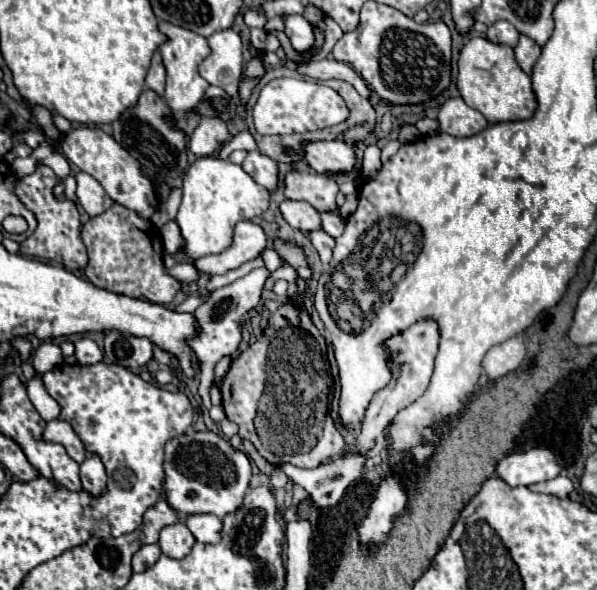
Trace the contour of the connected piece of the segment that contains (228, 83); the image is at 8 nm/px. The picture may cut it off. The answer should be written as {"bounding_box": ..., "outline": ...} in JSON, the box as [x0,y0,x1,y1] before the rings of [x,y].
{"bounding_box":[199,30,243,96],"outline":[[[221,30],[207,38],[211,54],[199,64],[199,74],[213,86],[237,96],[243,72],[243,42],[233,30]]]}

